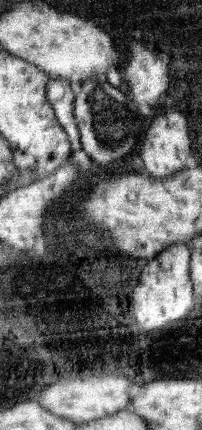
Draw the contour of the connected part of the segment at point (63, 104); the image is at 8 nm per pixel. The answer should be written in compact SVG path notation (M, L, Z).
M60 79L61 86L63 87L64 93L60 98L56 98L53 102L49 102L52 107L52 113L54 118L59 122L60 127L66 134L70 151L77 151L81 144L79 143L79 132L76 126L72 112L72 103L74 102L74 91L75 89L70 85L69 81Z

